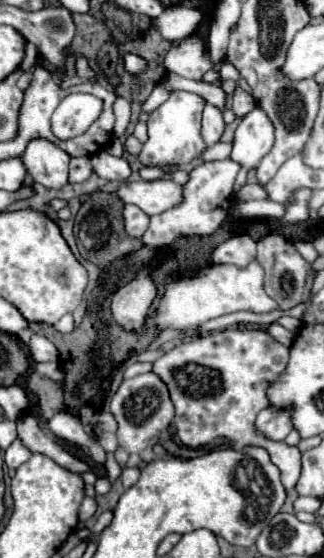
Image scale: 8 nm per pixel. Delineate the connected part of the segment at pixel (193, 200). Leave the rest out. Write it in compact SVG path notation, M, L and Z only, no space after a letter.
M233 159L223 161L211 161L195 167L191 171L189 181L183 185L183 203L179 207L173 207L161 215L151 217L151 225L141 237L147 247L165 247L171 245L179 235L211 235L221 227L225 217L229 215L231 207L231 193L233 193L233 181L239 173L241 165L237 165Z

